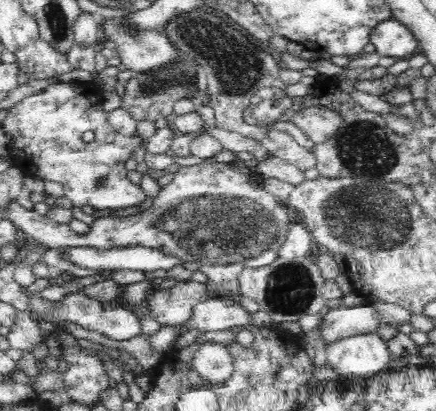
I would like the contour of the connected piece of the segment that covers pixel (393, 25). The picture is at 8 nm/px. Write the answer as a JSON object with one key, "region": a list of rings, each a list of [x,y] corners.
{"region":[[[391,18],[377,26],[371,34],[371,43],[380,56],[412,57],[419,43],[415,35],[401,22]]]}

